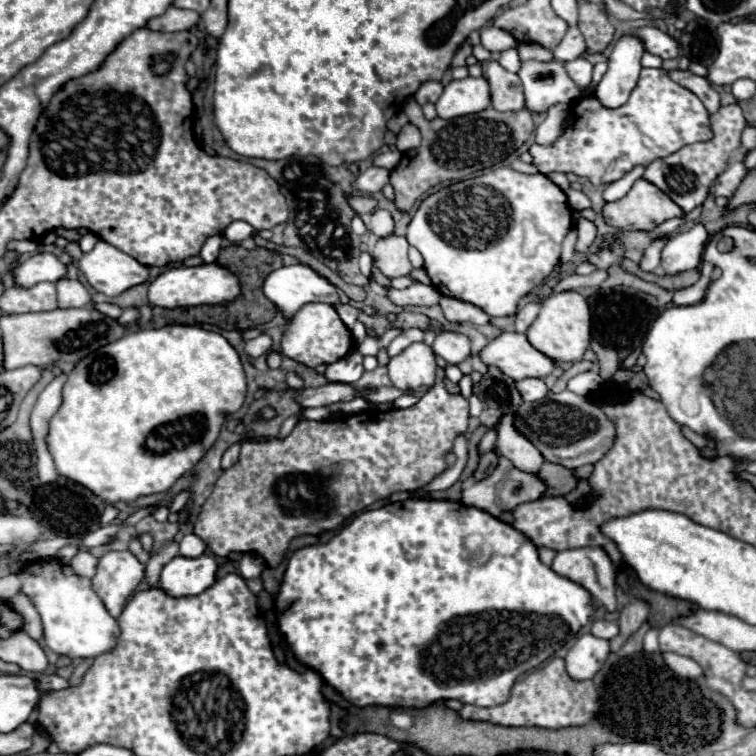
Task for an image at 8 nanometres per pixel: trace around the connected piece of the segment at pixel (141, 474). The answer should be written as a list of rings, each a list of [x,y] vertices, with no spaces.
[[[165,325],[159,329],[139,329],[133,333],[125,333],[121,339],[97,349],[95,353],[89,353],[73,367],[73,371],[69,373],[67,383],[63,387],[63,403],[49,421],[49,431],[47,431],[45,443],[47,443],[47,449],[53,457],[53,461],[55,461],[59,475],[87,487],[103,503],[117,503],[117,501],[133,503],[135,499],[139,499],[143,495],[167,491],[181,475],[189,473],[197,465],[197,461],[205,455],[205,451],[217,441],[217,435],[221,431],[221,425],[225,423],[225,417],[229,413],[239,411],[239,407],[245,401],[245,393],[247,393],[247,385],[245,385],[245,373],[243,373],[239,355],[223,335],[205,331],[201,327],[187,327],[187,325]]]

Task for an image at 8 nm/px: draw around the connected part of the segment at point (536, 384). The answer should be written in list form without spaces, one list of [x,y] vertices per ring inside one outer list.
[[[535,377],[515,381],[515,389],[521,393],[523,401],[537,401],[537,399],[543,399],[547,395],[545,383],[541,379],[535,379]]]

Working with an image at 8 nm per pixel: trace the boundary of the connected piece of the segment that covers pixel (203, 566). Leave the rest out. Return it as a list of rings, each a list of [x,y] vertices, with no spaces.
[[[203,553],[201,557],[173,557],[161,571],[159,587],[173,597],[199,595],[215,583],[217,561],[213,555]]]

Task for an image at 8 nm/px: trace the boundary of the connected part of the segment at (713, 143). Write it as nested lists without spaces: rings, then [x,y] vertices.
[[[737,103],[725,105],[715,115],[711,115],[711,129],[713,129],[711,141],[685,145],[681,151],[665,157],[661,161],[663,165],[657,165],[657,161],[649,163],[643,177],[647,181],[651,181],[653,185],[657,185],[665,195],[669,195],[687,213],[705,201],[711,183],[715,181],[715,177],[721,171],[725,171],[729,155],[741,147],[741,133],[745,127],[747,127],[747,123],[745,123],[745,117],[741,113],[741,107]]]

